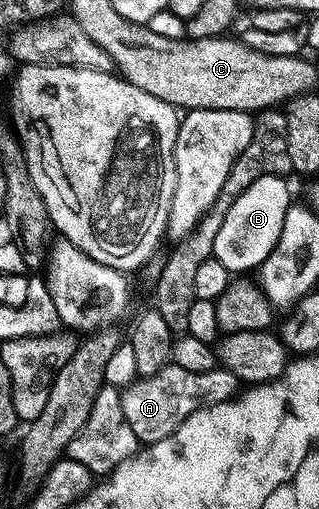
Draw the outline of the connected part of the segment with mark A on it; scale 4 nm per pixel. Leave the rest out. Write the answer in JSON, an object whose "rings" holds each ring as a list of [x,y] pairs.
{"rings":[[[168,363],[152,377],[139,377],[131,385],[122,390],[121,411],[125,411],[125,419],[129,427],[133,427],[133,435],[143,445],[152,445],[177,431],[193,411],[204,409],[207,405],[216,405],[229,401],[240,392],[239,378],[222,367],[213,371],[198,373],[185,371],[185,367],[177,367]]]}

